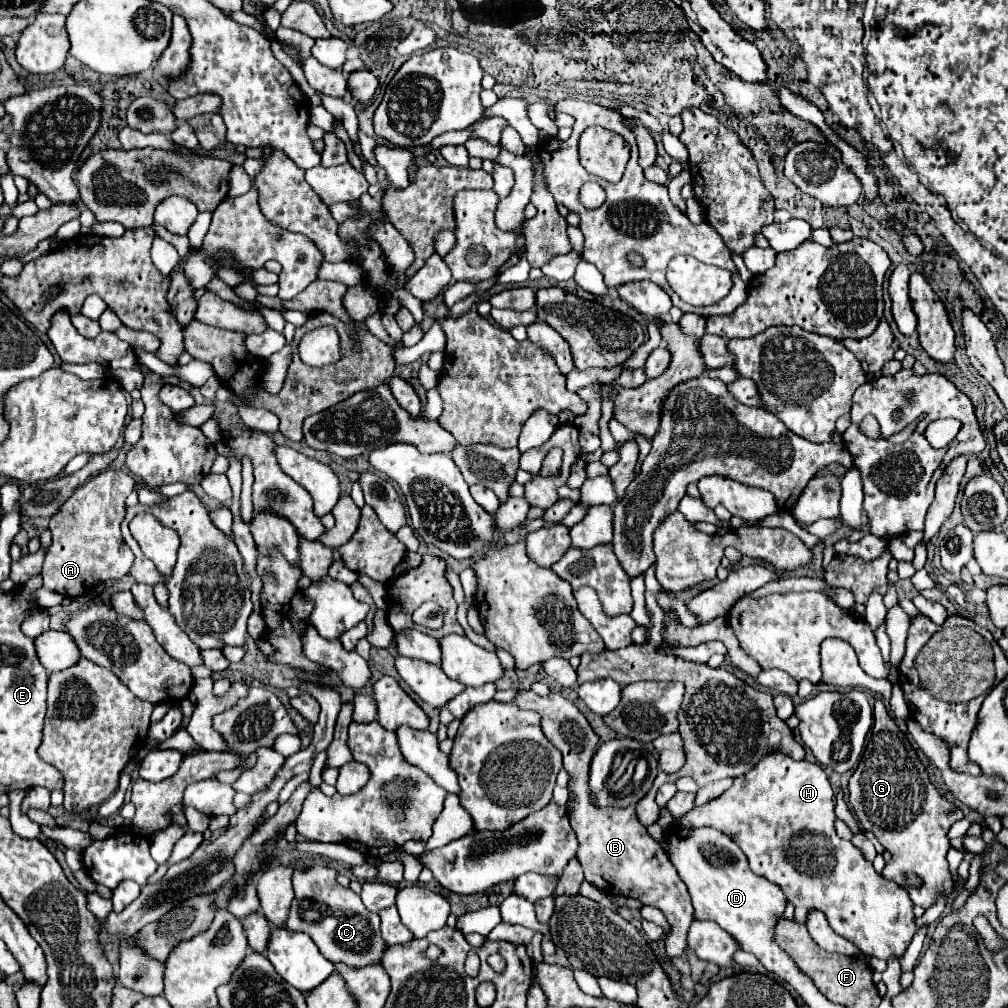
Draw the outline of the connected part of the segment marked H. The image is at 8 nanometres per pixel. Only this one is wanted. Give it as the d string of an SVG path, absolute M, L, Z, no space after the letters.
M771 752L769 756L763 756L745 776L735 778L733 786L725 794L705 806L695 806L693 812L685 814L677 824L683 828L713 826L733 838L733 842L743 848L749 858L751 870L781 886L787 900L795 906L795 922L805 924L809 910L821 910L829 926L857 944L863 954L885 960L901 956L915 934L913 902L909 900L907 890L877 874L873 864L863 858L857 846L837 836L833 808L833 788L821 766L807 760L797 762L783 752Z

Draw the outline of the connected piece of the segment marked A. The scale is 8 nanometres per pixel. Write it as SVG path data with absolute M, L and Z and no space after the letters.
M105 470L73 492L49 522L53 542L45 550L45 588L59 592L65 598L79 598L89 594L99 582L129 574L133 552L121 538L119 522L125 516L125 498L133 492L133 486L135 480L125 472Z

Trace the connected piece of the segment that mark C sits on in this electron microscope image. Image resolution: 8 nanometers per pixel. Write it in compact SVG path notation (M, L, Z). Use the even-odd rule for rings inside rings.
M309 866L293 872L295 900L291 904L287 928L291 932L309 934L321 954L333 964L345 964L351 968L379 964L381 952L387 948L379 932L379 916L369 912L355 892L339 886L335 876L337 872L325 866Z

